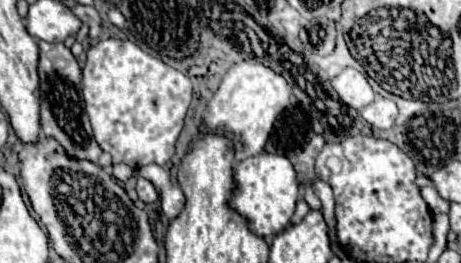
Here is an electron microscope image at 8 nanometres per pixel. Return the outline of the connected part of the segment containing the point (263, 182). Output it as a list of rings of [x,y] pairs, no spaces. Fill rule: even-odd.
[[[259,153],[255,157],[235,163],[235,197],[231,197],[231,207],[249,221],[249,229],[259,237],[271,237],[281,233],[295,211],[299,181],[291,161],[285,155]]]

